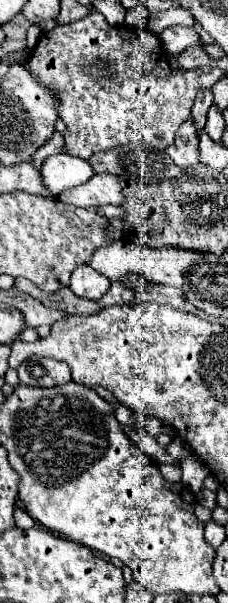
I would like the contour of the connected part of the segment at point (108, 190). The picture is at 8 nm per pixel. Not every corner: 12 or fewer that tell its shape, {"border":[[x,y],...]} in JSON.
{"border":[[93,176],[59,194],[73,206],[125,204],[121,178]]}

